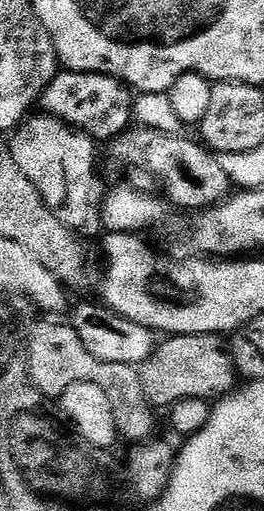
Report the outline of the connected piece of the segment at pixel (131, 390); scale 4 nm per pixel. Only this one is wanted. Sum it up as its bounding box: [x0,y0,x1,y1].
[29,324,157,443]

